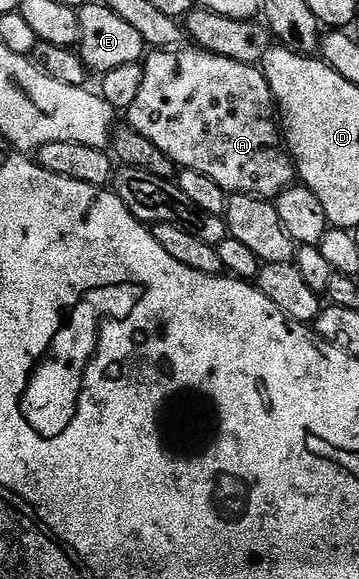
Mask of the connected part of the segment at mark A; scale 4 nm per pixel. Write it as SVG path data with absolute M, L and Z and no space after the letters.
M197 45L181 49L154 49L142 63L144 81L136 101L128 109L128 125L144 133L179 168L212 177L227 193L260 195L273 200L296 179L294 160L284 146L284 135L276 118L274 95L257 66L213 55Z

